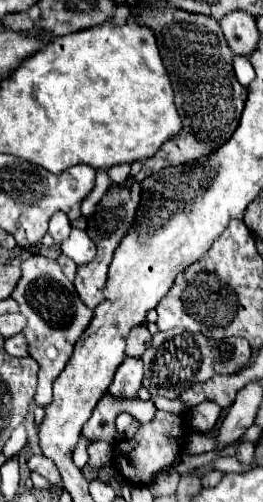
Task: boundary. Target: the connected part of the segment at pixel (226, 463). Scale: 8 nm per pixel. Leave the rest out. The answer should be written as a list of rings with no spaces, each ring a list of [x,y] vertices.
[[[218,457],[218,459],[212,462],[214,469],[220,470],[223,473],[242,473],[245,469],[234,459],[234,457]]]

